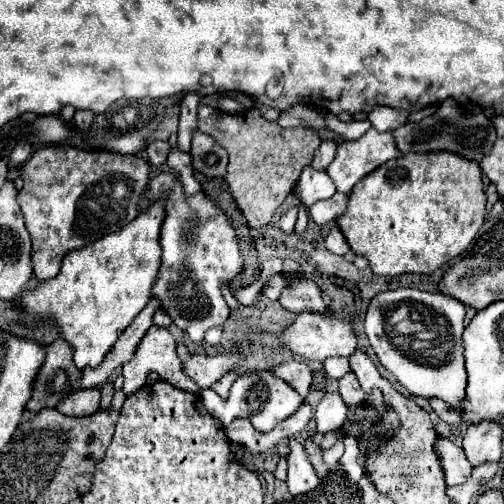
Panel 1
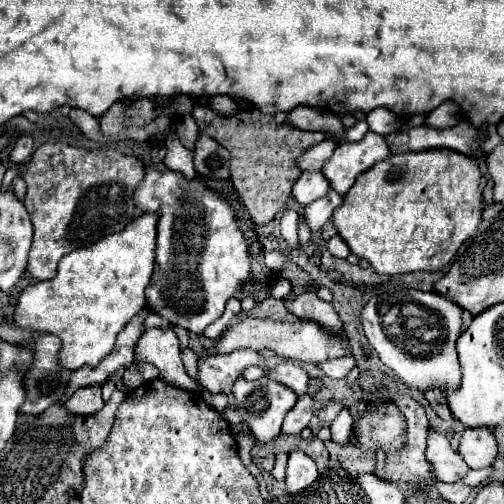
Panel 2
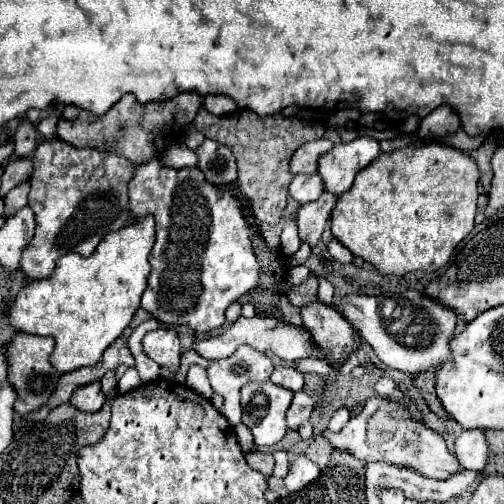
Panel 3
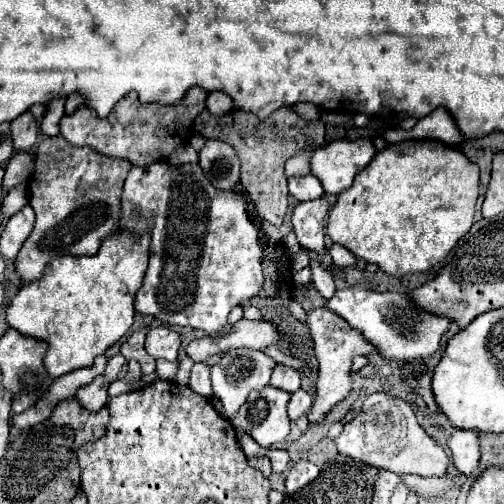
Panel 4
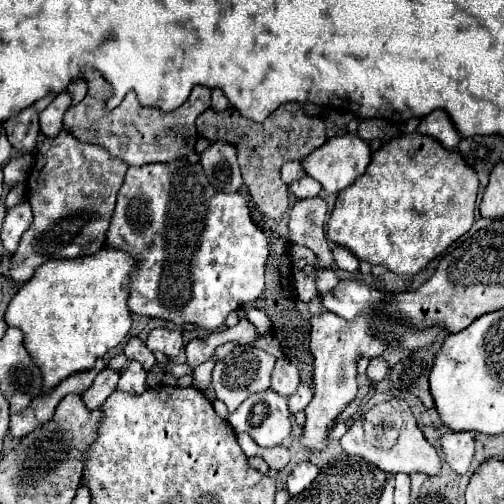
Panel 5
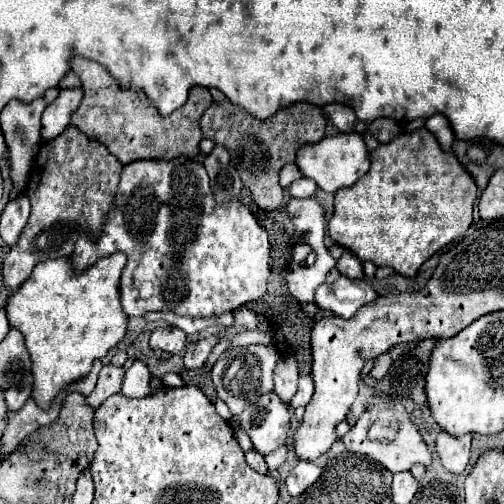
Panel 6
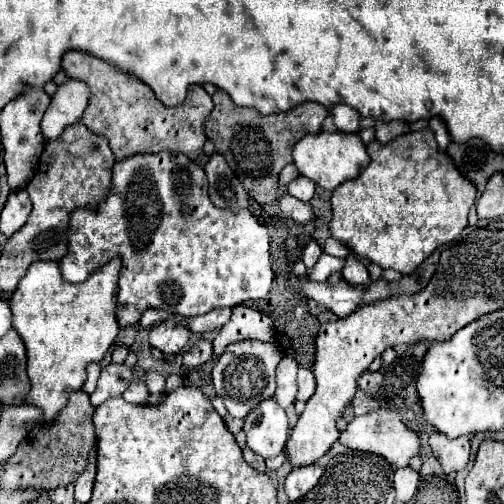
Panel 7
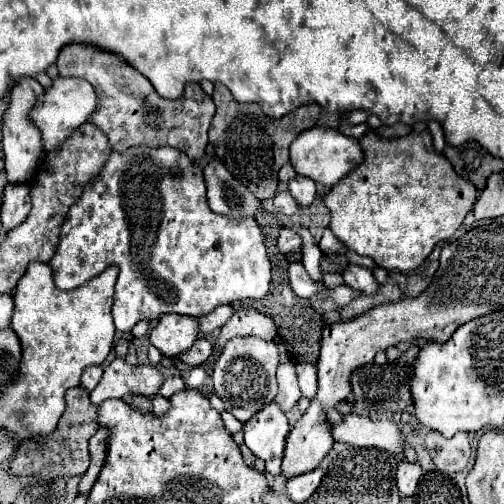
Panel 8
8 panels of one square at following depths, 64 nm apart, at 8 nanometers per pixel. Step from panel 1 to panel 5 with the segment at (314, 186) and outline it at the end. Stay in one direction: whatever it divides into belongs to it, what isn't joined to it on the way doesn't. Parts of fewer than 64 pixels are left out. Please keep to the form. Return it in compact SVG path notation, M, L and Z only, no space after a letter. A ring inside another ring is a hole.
M304 176L304 178L300 178L300 180L294 180L294 182L290 184L290 188L292 188L294 196L302 200L302 198L312 198L312 196L316 196L316 188L320 188L320 184L318 184L316 180L312 180L310 176Z

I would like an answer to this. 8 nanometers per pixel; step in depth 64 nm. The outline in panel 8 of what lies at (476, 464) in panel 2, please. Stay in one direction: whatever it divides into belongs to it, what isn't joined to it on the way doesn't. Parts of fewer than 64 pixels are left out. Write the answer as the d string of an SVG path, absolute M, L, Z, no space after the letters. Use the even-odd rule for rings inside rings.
M430 432L424 440L432 462L444 474L462 472L470 458L470 434L458 432L452 438L444 438L438 432Z

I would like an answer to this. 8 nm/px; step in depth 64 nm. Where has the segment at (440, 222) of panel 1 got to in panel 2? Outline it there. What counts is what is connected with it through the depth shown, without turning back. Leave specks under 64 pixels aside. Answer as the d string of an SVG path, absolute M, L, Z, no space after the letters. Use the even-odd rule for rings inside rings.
M432 148L432 150L424 150L424 152L404 152L404 154L392 154L388 156L386 160L374 164L372 168L368 168L366 172L362 172L354 186L344 194L344 202L334 210L334 216L332 216L332 222L334 222L334 228L338 232L338 236L348 244L348 248L358 256L358 258L364 258L368 260L374 270L378 274L406 274L406 272L418 272L418 270L426 270L426 272L436 272L440 270L444 264L450 262L450 258L456 254L456 250L460 248L460 244L464 240L468 240L474 230L478 228L480 224L480 216L482 216L482 190L480 190L480 170L478 170L478 162L460 154L460 152L454 152L454 150L444 150L444 148Z

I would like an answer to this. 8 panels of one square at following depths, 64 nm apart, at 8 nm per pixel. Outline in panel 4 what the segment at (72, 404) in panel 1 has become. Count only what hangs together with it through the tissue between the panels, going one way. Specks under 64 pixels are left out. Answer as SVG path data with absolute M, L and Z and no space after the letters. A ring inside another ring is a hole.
M100 374L94 378L92 384L80 388L80 392L76 392L76 398L86 410L100 410L108 400L108 386L110 380L104 374Z

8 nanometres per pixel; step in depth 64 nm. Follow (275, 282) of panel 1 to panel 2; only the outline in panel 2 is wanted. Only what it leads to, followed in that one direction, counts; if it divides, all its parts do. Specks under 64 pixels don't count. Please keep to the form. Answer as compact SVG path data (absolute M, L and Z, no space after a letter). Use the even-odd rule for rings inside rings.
M278 278L278 280L272 284L272 296L274 296L274 298L284 298L284 296L290 294L290 290L292 290L292 284L290 284L288 280L284 280L284 278Z

